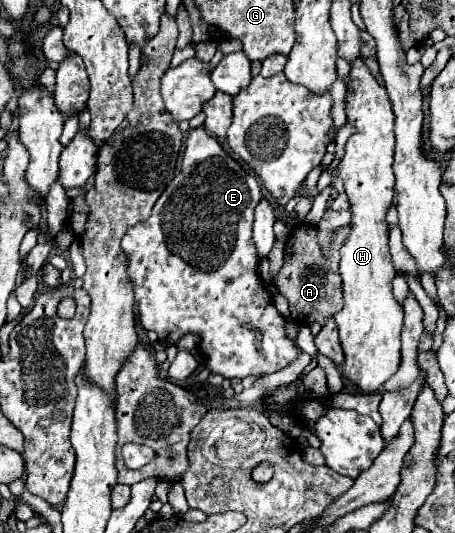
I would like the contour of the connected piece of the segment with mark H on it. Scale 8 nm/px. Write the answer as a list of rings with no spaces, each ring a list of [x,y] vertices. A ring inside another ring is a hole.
[[[364,60],[356,62],[350,72],[346,116],[356,128],[346,144],[346,154],[338,166],[344,190],[350,202],[350,232],[340,248],[340,274],[344,282],[344,308],[334,316],[340,342],[346,354],[344,380],[358,388],[358,392],[378,392],[382,384],[400,366],[400,332],[402,306],[392,294],[392,280],[396,268],[388,248],[386,212],[394,200],[394,112],[388,102],[386,88],[380,86]]]

